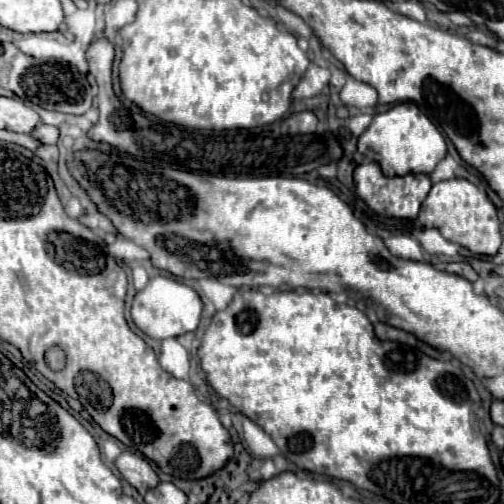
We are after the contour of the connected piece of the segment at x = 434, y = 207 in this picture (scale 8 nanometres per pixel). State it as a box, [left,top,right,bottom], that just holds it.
[418,179,502,257]

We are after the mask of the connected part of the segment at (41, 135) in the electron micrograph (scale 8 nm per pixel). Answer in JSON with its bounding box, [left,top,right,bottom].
[30,123,58,145]

